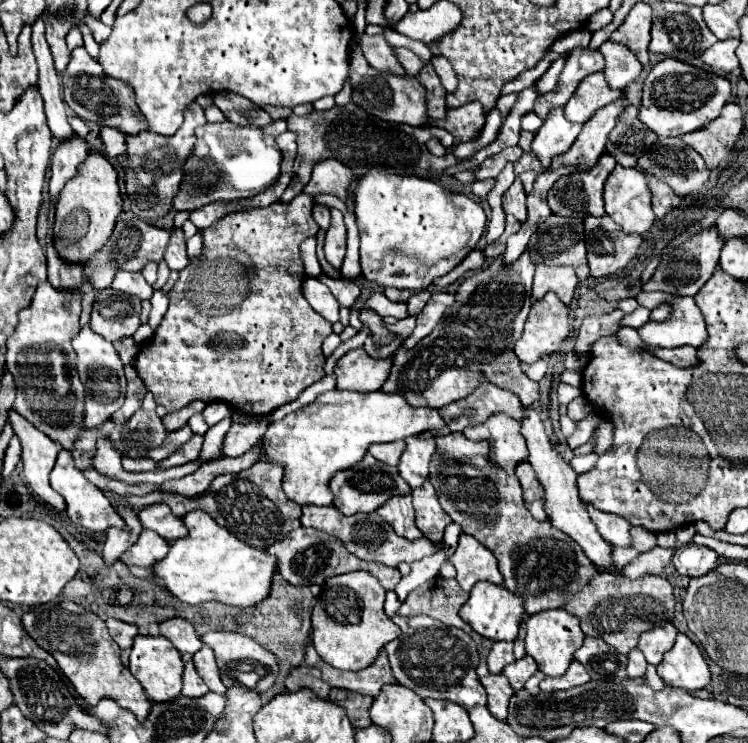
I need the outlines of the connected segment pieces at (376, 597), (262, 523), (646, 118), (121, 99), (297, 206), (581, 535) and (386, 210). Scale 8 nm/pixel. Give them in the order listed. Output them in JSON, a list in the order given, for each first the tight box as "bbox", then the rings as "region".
[{"bbox":[311,572,399,670],"region":[[[349,572],[329,578],[313,608],[311,642],[323,662],[341,670],[363,670],[371,666],[381,648],[399,636],[399,626],[383,610],[385,590],[375,576],[367,572]]]},{"bbox":[185,462,301,548],"region":[[[259,462],[243,472],[237,474],[223,474],[217,478],[213,488],[203,492],[201,496],[193,500],[185,500],[185,510],[203,510],[209,516],[213,516],[215,522],[231,530],[239,540],[247,542],[249,546],[255,548],[267,548],[279,540],[293,528],[299,528],[299,516],[301,516],[301,506],[289,500],[283,492],[283,466],[281,464],[267,464]]]},{"bbox":[639,58,731,138],"region":[[[667,58],[655,64],[643,86],[643,102],[639,108],[639,120],[651,128],[659,138],[683,136],[695,132],[715,120],[723,106],[729,102],[731,84],[713,72],[695,68],[675,58]]]},{"bbox":[63,48,147,134],"region":[[[77,48],[71,54],[71,62],[63,72],[63,100],[65,104],[83,120],[97,122],[99,126],[119,128],[123,134],[139,134],[147,130],[147,120],[139,116],[139,108],[135,104],[135,96],[131,86],[123,84],[123,94],[119,90],[119,82],[109,78],[101,64],[93,60],[85,48]]]},{"bbox":[135,194,333,416],"region":[[[299,194],[295,196],[289,204],[285,202],[275,202],[267,208],[251,208],[245,212],[235,212],[235,214],[227,214],[225,218],[221,218],[219,222],[215,222],[211,228],[201,230],[203,234],[203,260],[223,260],[223,256],[235,256],[235,260],[239,260],[239,264],[243,264],[243,272],[247,272],[247,296],[243,296],[243,302],[235,302],[233,306],[219,306],[219,304],[201,304],[201,302],[193,302],[193,292],[187,292],[187,284],[191,284],[191,264],[187,264],[181,272],[179,272],[179,280],[175,282],[175,286],[171,288],[169,296],[169,310],[161,322],[161,326],[157,328],[157,332],[153,334],[153,338],[149,342],[145,342],[135,358],[135,370],[139,374],[139,378],[143,380],[143,384],[147,386],[147,390],[155,396],[155,402],[167,408],[167,414],[173,414],[181,408],[185,408],[189,402],[193,400],[203,400],[203,402],[213,402],[213,400],[225,400],[231,408],[239,410],[241,414],[247,416],[267,416],[273,410],[277,410],[283,404],[289,404],[293,400],[297,400],[297,396],[311,384],[315,384],[317,380],[321,380],[325,376],[325,356],[321,352],[321,344],[323,340],[333,332],[331,330],[331,322],[327,322],[323,316],[319,316],[309,302],[305,300],[303,292],[301,292],[301,284],[305,280],[305,268],[303,268],[303,260],[299,258],[299,244],[307,238],[307,236],[315,236],[319,232],[319,224],[313,220],[313,210],[315,200],[309,194]]]},{"bbox":[521,408,613,572],"region":[[[525,408],[527,418],[521,422],[521,434],[527,440],[527,448],[529,448],[529,462],[539,478],[539,484],[545,490],[545,512],[551,524],[555,524],[555,528],[559,528],[561,532],[565,532],[567,536],[571,536],[587,554],[587,558],[597,566],[603,568],[605,572],[613,572],[613,564],[611,564],[611,546],[601,538],[601,534],[597,532],[597,526],[593,524],[593,520],[589,518],[585,506],[579,500],[579,492],[577,492],[577,474],[575,470],[559,456],[559,452],[553,448],[553,444],[549,442],[543,422],[539,418],[539,412],[535,412],[533,408]]]},{"bbox":[355,168,487,290],"region":[[[379,168],[359,178],[359,186],[355,190],[355,216],[361,234],[363,278],[383,288],[395,286],[407,290],[427,288],[435,278],[449,274],[465,260],[471,250],[475,250],[475,244],[479,242],[487,224],[483,208],[465,194],[455,194],[431,180],[417,176],[397,176]]]}]

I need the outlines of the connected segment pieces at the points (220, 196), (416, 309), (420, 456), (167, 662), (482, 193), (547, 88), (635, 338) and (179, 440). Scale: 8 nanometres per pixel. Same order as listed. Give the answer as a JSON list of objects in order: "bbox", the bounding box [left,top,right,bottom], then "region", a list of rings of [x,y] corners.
[{"bbox":[173,120,281,210],"region":[[[229,120],[221,124],[205,124],[195,130],[197,142],[183,164],[183,184],[173,200],[175,210],[197,210],[213,202],[243,200],[261,194],[273,186],[279,178],[281,152],[267,138],[257,136],[257,128],[247,128],[231,124]]]},{"bbox":[407,290,432,316],"region":[[[428,290],[412,295],[407,302],[409,316],[417,316],[421,313],[432,294]]]},{"bbox":[399,438,435,488],"region":[[[407,438],[405,452],[399,462],[399,472],[411,488],[421,486],[429,476],[429,460],[435,452],[433,438]]]},{"bbox":[129,636,183,702],"region":[[[137,636],[129,656],[129,670],[145,688],[149,700],[155,702],[169,702],[181,694],[181,676],[183,676],[183,662],[177,648],[163,636]]]},{"bbox":[471,180,495,198],"region":[[[475,180],[473,186],[471,186],[471,192],[475,196],[479,196],[479,198],[487,198],[489,190],[493,188],[493,184],[495,184],[495,180]]]},{"bbox":[535,58,565,96],"region":[[[557,58],[555,64],[551,64],[551,68],[535,82],[535,84],[539,84],[539,96],[545,94],[545,92],[551,92],[555,88],[559,72],[563,70],[563,66],[565,66],[565,58]]]},{"bbox":[615,328,647,350],"region":[[[621,328],[615,336],[617,336],[617,340],[619,340],[621,344],[627,344],[627,348],[633,348],[633,350],[647,350],[645,344],[641,342],[641,338],[639,338],[639,334],[637,334],[635,328]]]},{"bbox":[147,426,193,462],"region":[[[185,426],[185,428],[177,430],[177,432],[171,432],[171,434],[167,436],[167,440],[165,440],[159,448],[153,448],[151,452],[147,452],[147,456],[149,456],[151,460],[159,462],[159,460],[171,456],[175,450],[179,450],[179,448],[181,448],[181,446],[183,446],[191,436],[193,436],[193,432],[191,432],[189,426]]]}]

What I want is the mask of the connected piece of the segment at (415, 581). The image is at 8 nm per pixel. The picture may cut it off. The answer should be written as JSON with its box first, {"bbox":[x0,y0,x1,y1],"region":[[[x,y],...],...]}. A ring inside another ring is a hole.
{"bbox":[395,550,445,602],"region":[[[439,550],[439,552],[431,554],[431,556],[425,556],[423,560],[417,560],[415,564],[411,564],[411,572],[407,576],[403,576],[401,582],[395,586],[395,592],[397,592],[399,600],[403,602],[411,590],[415,590],[423,582],[435,578],[439,574],[443,558],[445,558],[443,550]]]}

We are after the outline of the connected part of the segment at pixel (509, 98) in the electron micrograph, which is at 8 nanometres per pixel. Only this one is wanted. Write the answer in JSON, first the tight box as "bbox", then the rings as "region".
{"bbox":[495,94,515,120],"region":[[[505,94],[505,96],[501,96],[497,100],[495,108],[501,112],[501,120],[505,120],[505,116],[509,114],[509,110],[511,110],[513,104],[515,104],[515,94]]]}

